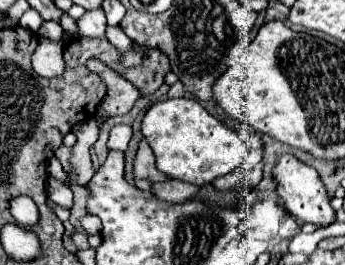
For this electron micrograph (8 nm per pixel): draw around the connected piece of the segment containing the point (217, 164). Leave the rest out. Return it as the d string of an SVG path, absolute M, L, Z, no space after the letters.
M168 98L156 102L142 120L142 134L156 156L156 168L176 180L196 186L212 184L218 176L232 172L248 156L248 146L222 120L212 116L198 100Z

